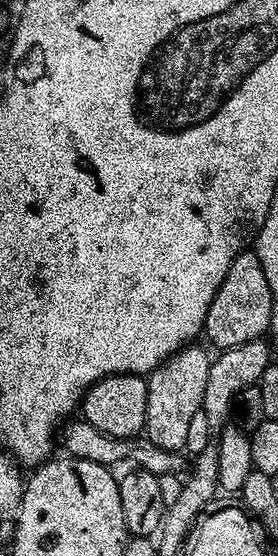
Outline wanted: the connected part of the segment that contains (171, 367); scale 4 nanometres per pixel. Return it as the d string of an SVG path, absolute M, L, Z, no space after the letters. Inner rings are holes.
M193 342L180 349L168 360L163 360L153 372L147 373L146 422L143 435L147 443L167 452L184 452L190 421L201 412L206 394L206 378L210 378L213 357L208 356L207 347L199 348ZM148 436L148 437L147 437Z

